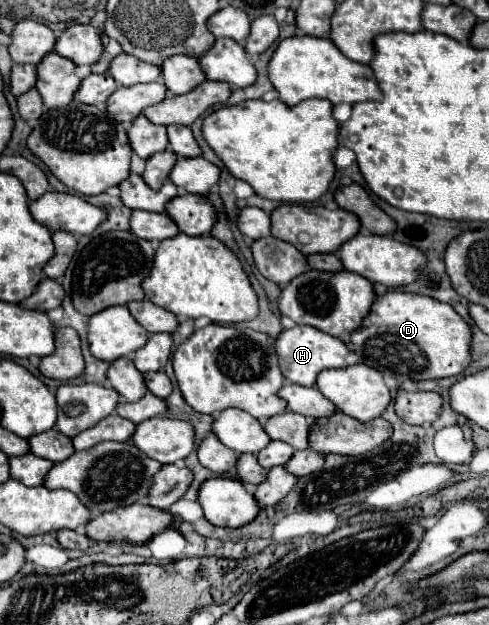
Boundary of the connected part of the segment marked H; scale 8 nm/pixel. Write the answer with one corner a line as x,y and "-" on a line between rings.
299,325
293,329
285,329
275,343
277,355
279,355
279,365
281,371
285,373
285,379
289,379
291,383
303,385
303,387
313,387
317,375
323,369
337,369
337,367
347,367
345,357
349,355
347,345
333,335
325,335
323,331
317,331
315,327
307,327
307,325

